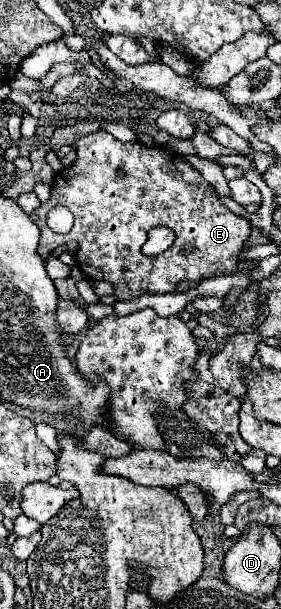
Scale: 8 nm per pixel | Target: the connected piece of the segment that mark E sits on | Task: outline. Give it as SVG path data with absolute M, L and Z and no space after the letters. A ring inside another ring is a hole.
M94 131L82 137L76 143L78 161L66 169L62 169L54 177L52 197L42 203L36 211L30 213L32 221L38 225L41 236L38 247L39 255L46 259L58 246L76 241L76 265L90 281L106 281L114 287L114 297L120 301L136 299L142 295L162 295L176 293L178 283L190 281L200 283L204 279L216 275L230 275L238 267L238 253L242 251L244 241L250 237L250 223L230 213L220 201L212 185L196 173L180 155L172 155L170 149L164 147L146 147L142 143L122 143L114 135L106 131ZM124 169L126 177L118 177L116 171ZM56 205L64 205L74 215L74 227L68 235L52 233L46 223L48 211ZM152 227L170 227L176 233L174 245L156 257L142 255L142 245L146 241L146 231ZM184 247L192 247L192 253L184 253Z

